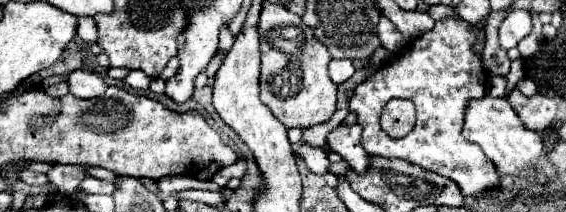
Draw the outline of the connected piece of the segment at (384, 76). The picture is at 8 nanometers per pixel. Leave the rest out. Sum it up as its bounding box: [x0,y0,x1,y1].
[349,16,499,196]

